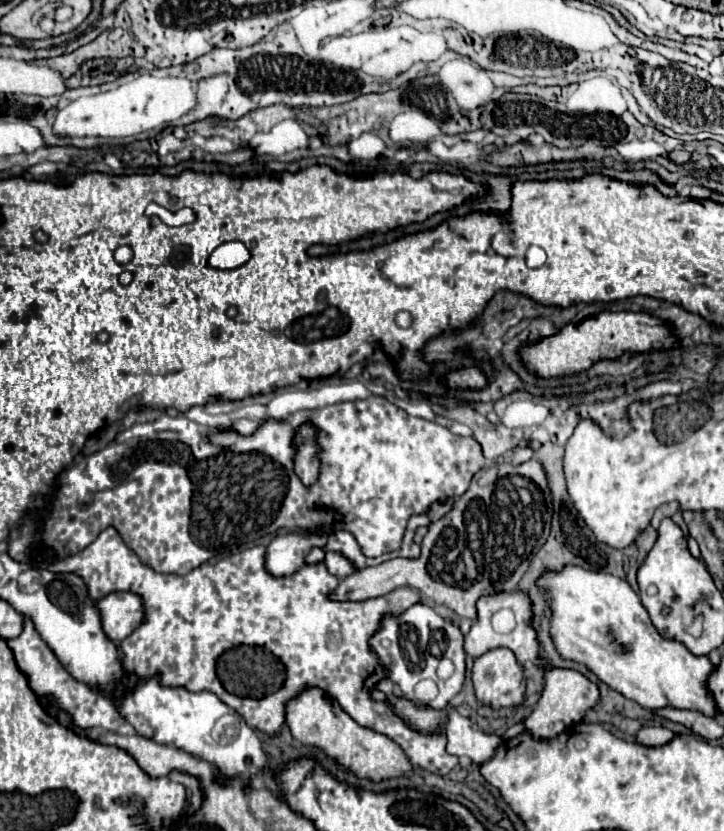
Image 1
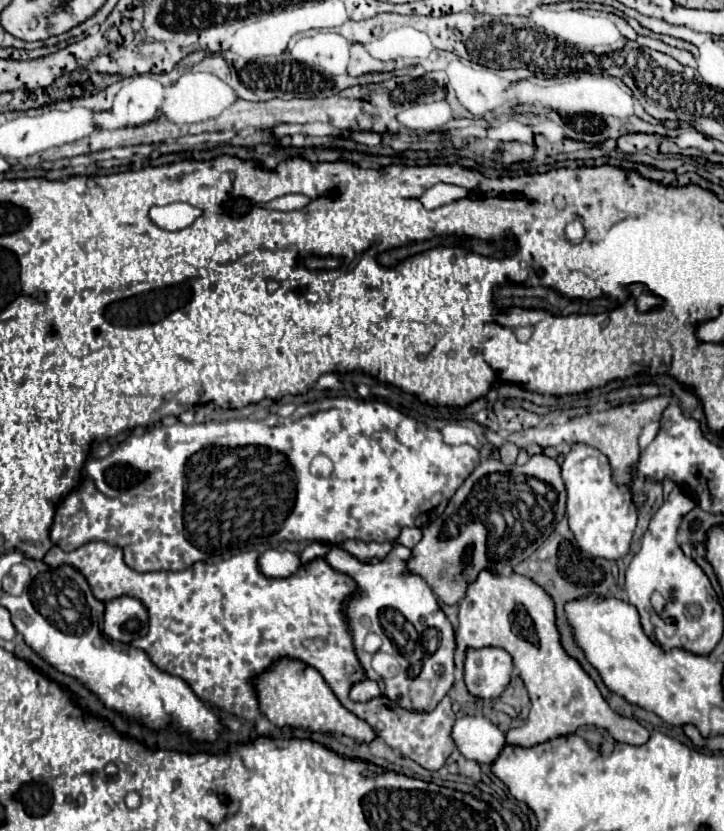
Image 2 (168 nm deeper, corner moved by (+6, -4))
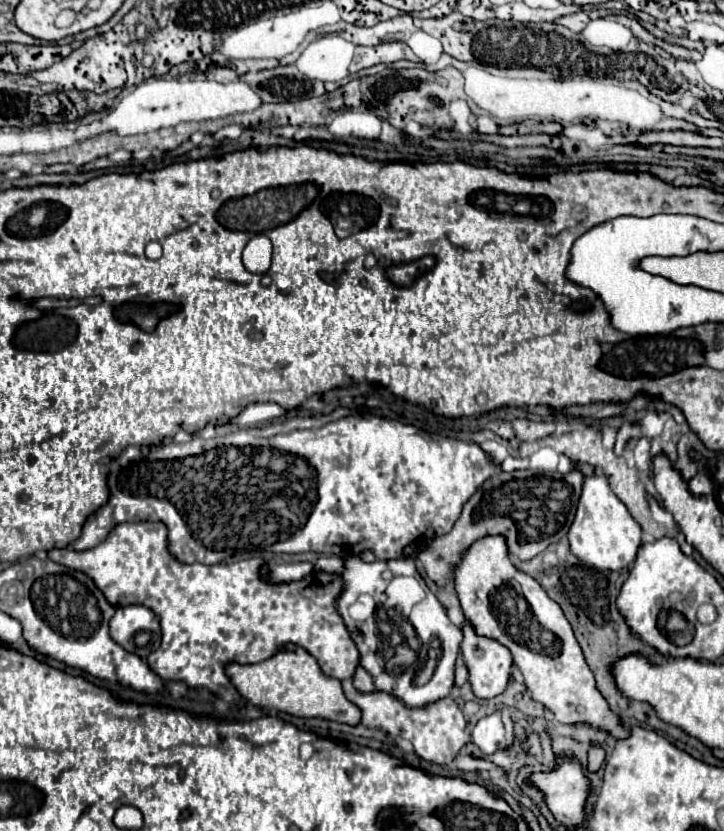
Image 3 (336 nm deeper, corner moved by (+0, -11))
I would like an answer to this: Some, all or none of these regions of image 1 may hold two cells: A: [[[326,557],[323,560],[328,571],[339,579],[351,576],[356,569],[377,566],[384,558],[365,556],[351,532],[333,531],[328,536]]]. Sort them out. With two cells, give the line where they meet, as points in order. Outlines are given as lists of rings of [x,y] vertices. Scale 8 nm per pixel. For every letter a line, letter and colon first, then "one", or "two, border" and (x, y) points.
A: two, border (326, 551), (329, 549), (342, 553), (357, 568)

